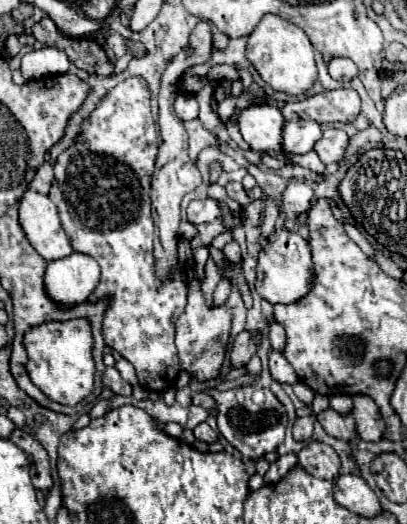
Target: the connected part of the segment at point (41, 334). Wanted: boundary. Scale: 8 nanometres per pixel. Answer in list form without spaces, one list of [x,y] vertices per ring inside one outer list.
[[[86,320],[44,322],[28,328],[24,334],[24,350],[28,352],[28,376],[50,400],[76,406],[94,388],[94,360],[92,360],[92,334]]]

